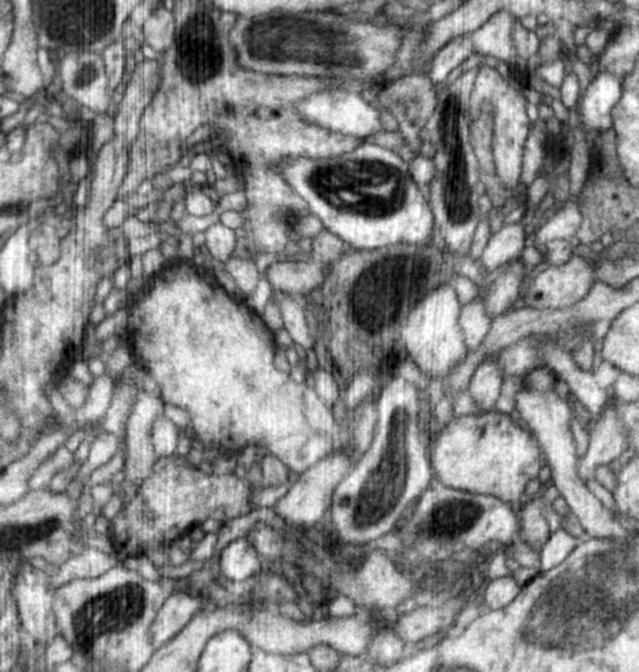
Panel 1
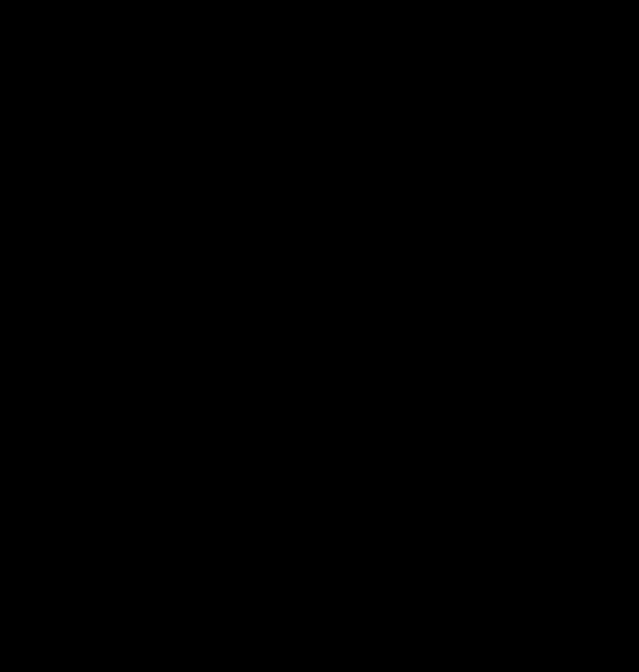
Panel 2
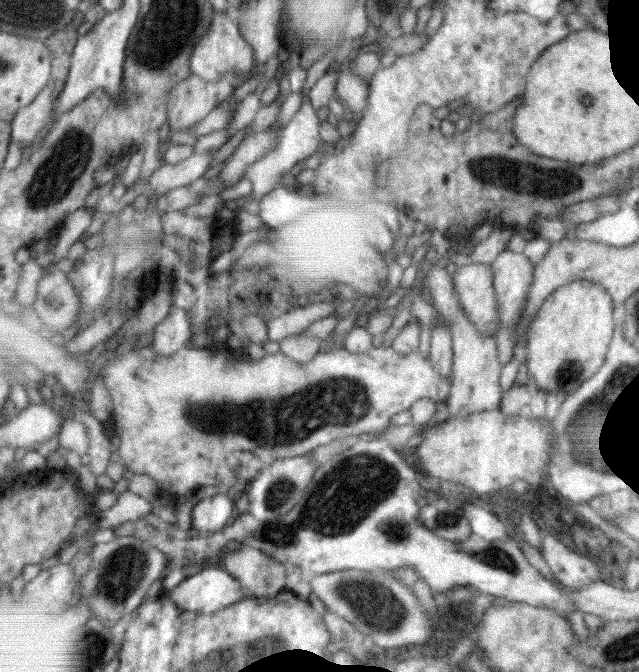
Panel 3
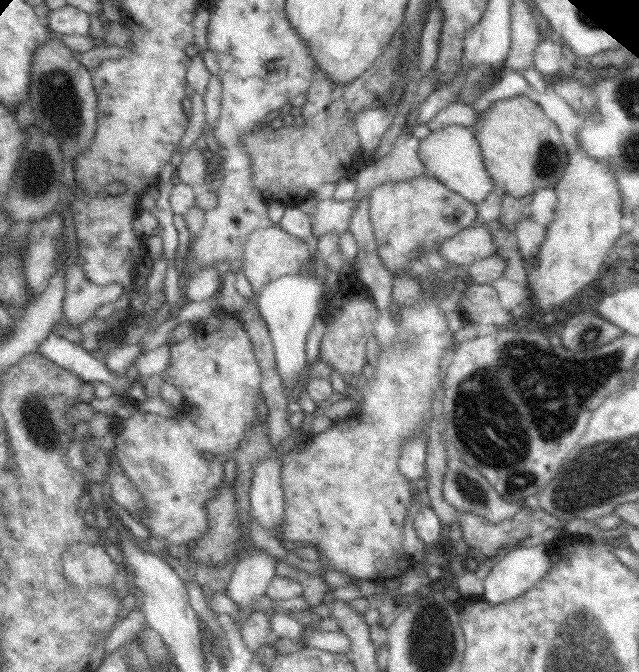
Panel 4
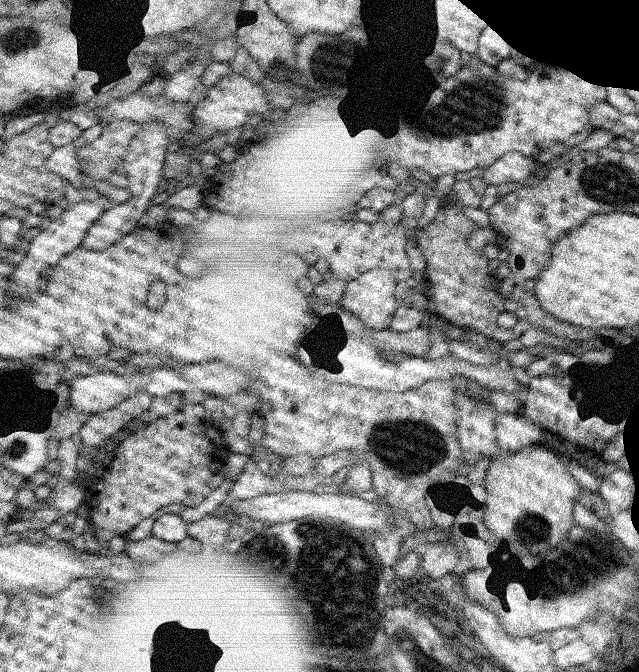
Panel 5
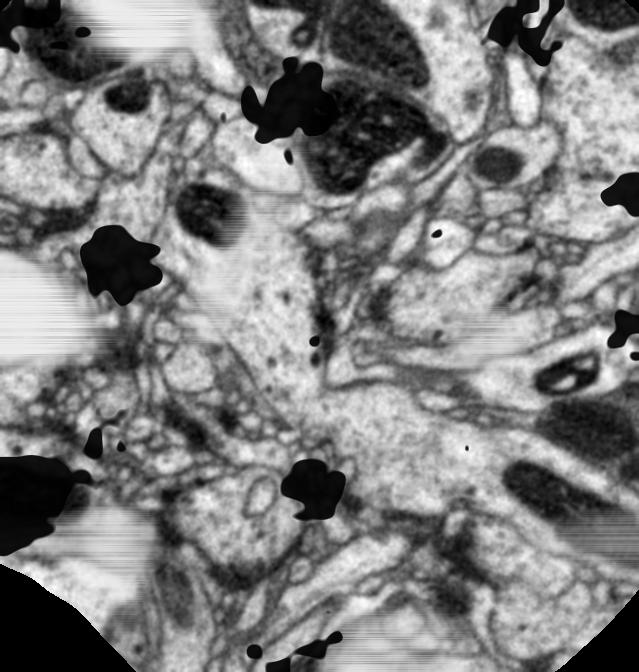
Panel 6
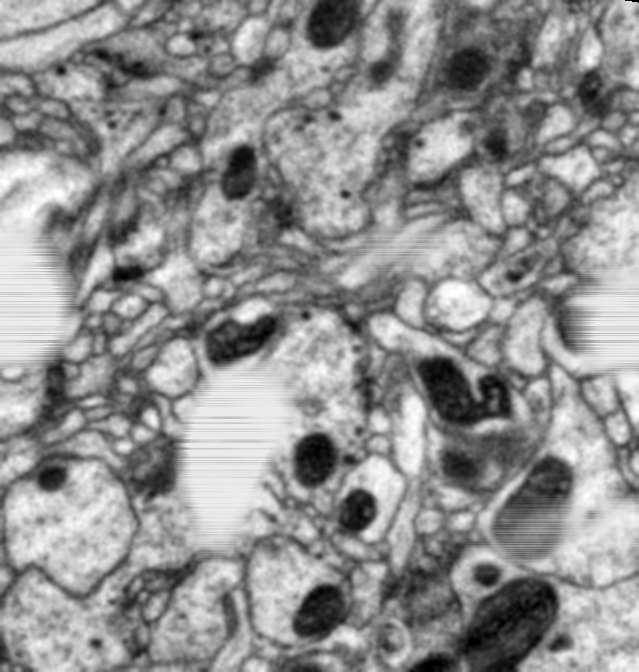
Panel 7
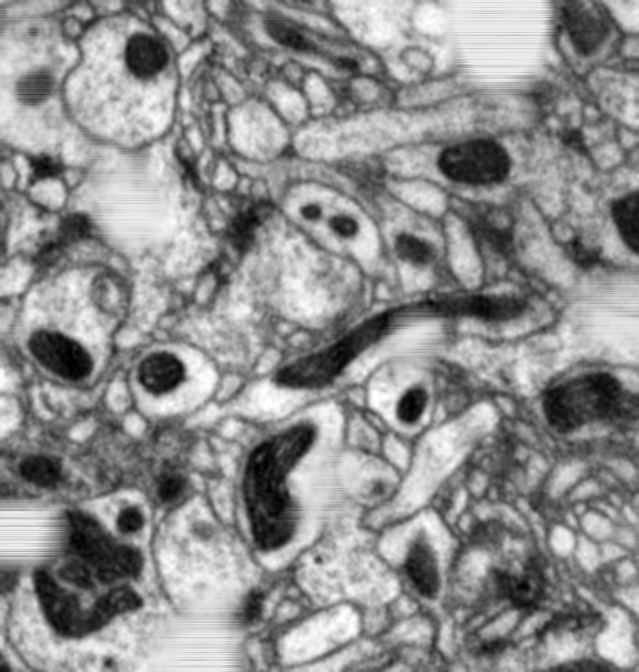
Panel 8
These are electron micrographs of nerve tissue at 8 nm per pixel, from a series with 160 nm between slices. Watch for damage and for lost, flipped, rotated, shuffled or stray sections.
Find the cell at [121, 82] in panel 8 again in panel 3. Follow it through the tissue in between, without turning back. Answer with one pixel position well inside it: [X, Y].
[589, 101]

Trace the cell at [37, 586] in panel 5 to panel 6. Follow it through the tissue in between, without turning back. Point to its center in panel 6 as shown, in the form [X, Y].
[492, 203]

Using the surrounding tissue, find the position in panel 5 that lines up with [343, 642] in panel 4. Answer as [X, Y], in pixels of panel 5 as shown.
[29, 502]

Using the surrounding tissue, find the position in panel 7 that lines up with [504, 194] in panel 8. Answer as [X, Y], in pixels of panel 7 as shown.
[274, 149]

